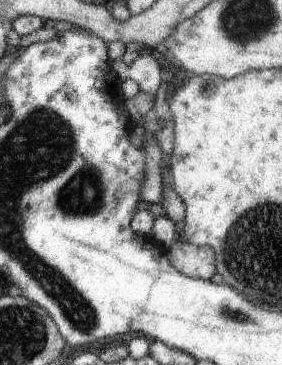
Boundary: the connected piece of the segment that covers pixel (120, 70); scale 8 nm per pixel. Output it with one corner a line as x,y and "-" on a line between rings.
145,50
131,65
124,64
122,60
113,60
111,65
112,72
121,82
126,79
133,79
138,83
140,91
153,96
155,101
157,89
161,83
162,67
164,66
157,54

